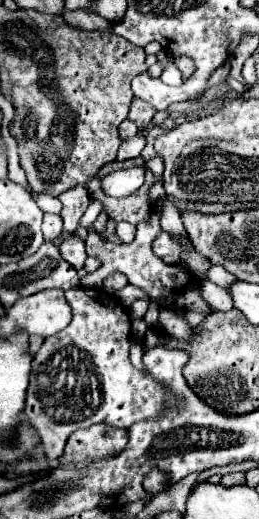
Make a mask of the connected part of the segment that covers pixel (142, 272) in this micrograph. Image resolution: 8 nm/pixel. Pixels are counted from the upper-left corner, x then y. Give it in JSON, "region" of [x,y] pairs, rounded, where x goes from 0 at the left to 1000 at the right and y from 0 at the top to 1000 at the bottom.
{"region":[[[595,397],[595,405],[579,408],[579,420],[571,428],[541,428],[533,432],[533,447],[525,447],[525,459],[502,466],[502,470],[440,470],[440,466],[409,466],[402,459],[378,455],[378,447],[363,443],[363,435],[340,435],[340,459],[332,459],[332,486],[340,493],[363,493],[394,505],[394,513],[355,524],[355,528],[332,528],[317,536],[317,551],[324,555],[394,555],[409,532],[425,532],[432,524],[471,524],[486,528],[486,536],[502,539],[502,547],[564,559],[579,566],[579,578],[602,578],[618,590],[641,590],[641,593],[687,593],[687,597],[710,597],[710,593],[749,593],[749,597],[780,597],[780,601],[803,601],[803,586],[772,574],[764,566],[764,539],[718,524],[710,516],[695,513],[656,513],[656,509],[633,509],[610,493],[595,493],[587,486],[587,466],[602,459],[595,447],[625,447],[618,439],[618,412],[625,412],[625,401],[618,397]]]}

